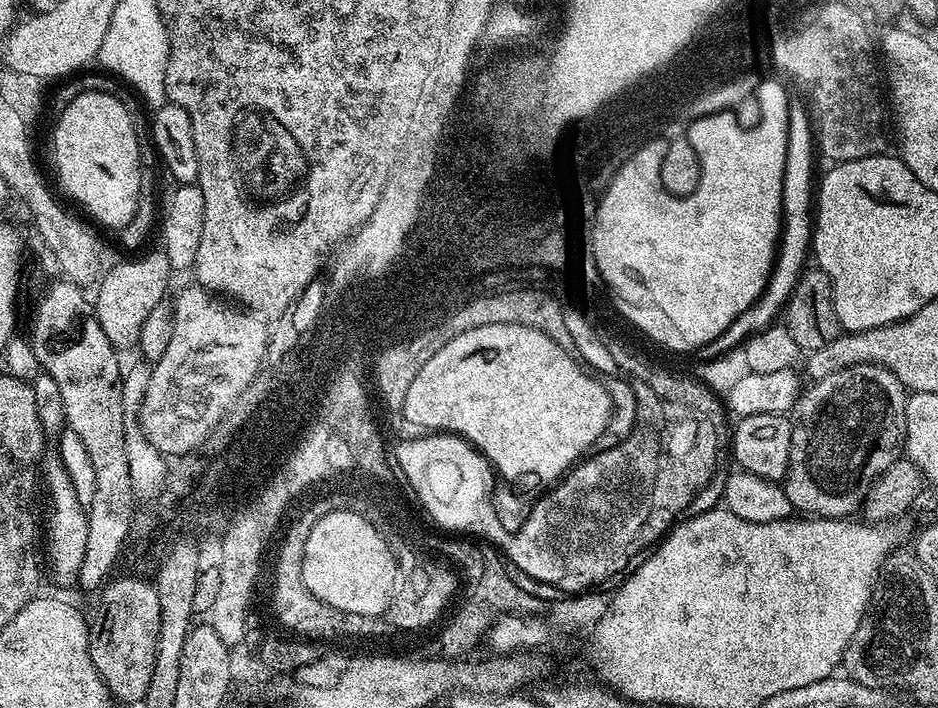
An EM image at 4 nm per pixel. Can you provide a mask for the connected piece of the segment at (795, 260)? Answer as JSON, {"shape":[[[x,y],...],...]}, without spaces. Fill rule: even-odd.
{"shape":[[[796,94],[788,100],[788,132],[787,154],[783,168],[783,206],[781,208],[782,229],[781,239],[778,244],[778,253],[769,275],[769,281],[759,300],[748,310],[744,311],[730,326],[718,334],[716,340],[706,342],[696,349],[694,356],[697,361],[713,360],[715,356],[728,352],[734,347],[739,347],[753,333],[767,327],[775,314],[781,311],[787,298],[796,284],[796,280],[803,271],[803,262],[808,258],[811,247],[811,235],[814,231],[814,176],[812,180],[812,166],[814,164],[816,148],[813,139],[813,129],[810,125],[807,103],[805,99]]]}

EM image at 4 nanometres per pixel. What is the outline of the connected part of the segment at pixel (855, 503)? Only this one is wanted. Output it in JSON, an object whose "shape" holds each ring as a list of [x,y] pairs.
{"shape":[[[865,362],[838,370],[803,389],[791,410],[792,437],[788,469],[782,481],[793,509],[812,518],[839,520],[859,513],[872,483],[902,456],[906,389],[891,367]]]}

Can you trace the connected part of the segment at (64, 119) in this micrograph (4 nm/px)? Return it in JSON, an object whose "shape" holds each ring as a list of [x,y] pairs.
{"shape":[[[87,90],[81,91],[80,96],[74,98],[69,105],[66,106],[64,112],[59,113],[58,119],[60,120],[56,124],[56,129],[52,132],[52,152],[56,155],[56,172],[60,175],[60,184],[101,224],[104,228],[115,228],[115,230],[121,230],[126,227],[132,218],[135,216],[136,207],[140,200],[140,174],[141,174],[141,163],[140,163],[140,144],[141,137],[136,137],[136,128],[132,125],[134,120],[133,113],[119,101],[116,94],[112,92],[87,92]]]}

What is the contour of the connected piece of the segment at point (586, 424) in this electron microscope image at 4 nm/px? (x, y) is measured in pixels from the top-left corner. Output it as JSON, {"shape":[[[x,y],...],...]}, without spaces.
{"shape":[[[496,324],[466,330],[464,333],[458,334],[452,341],[447,342],[433,357],[430,357],[429,361],[418,370],[417,377],[410,383],[409,396],[404,404],[402,416],[405,421],[416,420],[416,424],[433,424],[440,428],[460,428],[460,432],[468,432],[468,436],[472,436],[472,440],[480,440],[480,444],[484,444],[484,450],[488,451],[488,456],[492,456],[492,460],[496,460],[496,464],[500,464],[500,468],[504,468],[504,476],[512,476],[512,480],[516,480],[516,476],[528,476],[528,480],[533,481],[532,484],[536,484],[536,480],[540,479],[548,480],[555,485],[589,451],[587,448],[600,435],[605,435],[612,416],[612,409],[613,402],[604,389],[603,383],[595,375],[585,371],[571,355],[564,353],[554,342],[543,338],[534,338],[534,333],[521,327],[515,330],[502,330],[500,324]]]}

